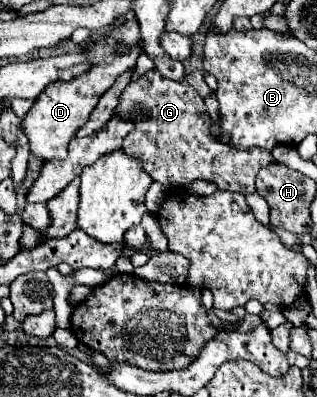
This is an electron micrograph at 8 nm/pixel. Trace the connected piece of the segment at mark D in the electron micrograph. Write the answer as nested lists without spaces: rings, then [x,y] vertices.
[[[137,19],[115,27],[111,31],[111,35],[107,35],[103,41],[89,47],[89,57],[93,59],[93,63],[97,63],[97,67],[93,67],[93,71],[89,75],[79,75],[77,79],[73,79],[69,83],[53,83],[53,87],[45,87],[45,91],[35,99],[33,107],[21,121],[21,129],[29,139],[29,149],[37,159],[47,163],[53,159],[67,157],[69,141],[75,137],[75,131],[87,123],[99,97],[105,93],[107,87],[113,85],[113,81],[121,73],[127,71],[127,67],[133,67],[139,57],[139,51],[129,51],[129,55],[109,55],[109,47],[113,47],[113,43],[117,43],[117,41],[133,43],[139,37],[141,37],[141,33],[137,27]]]

